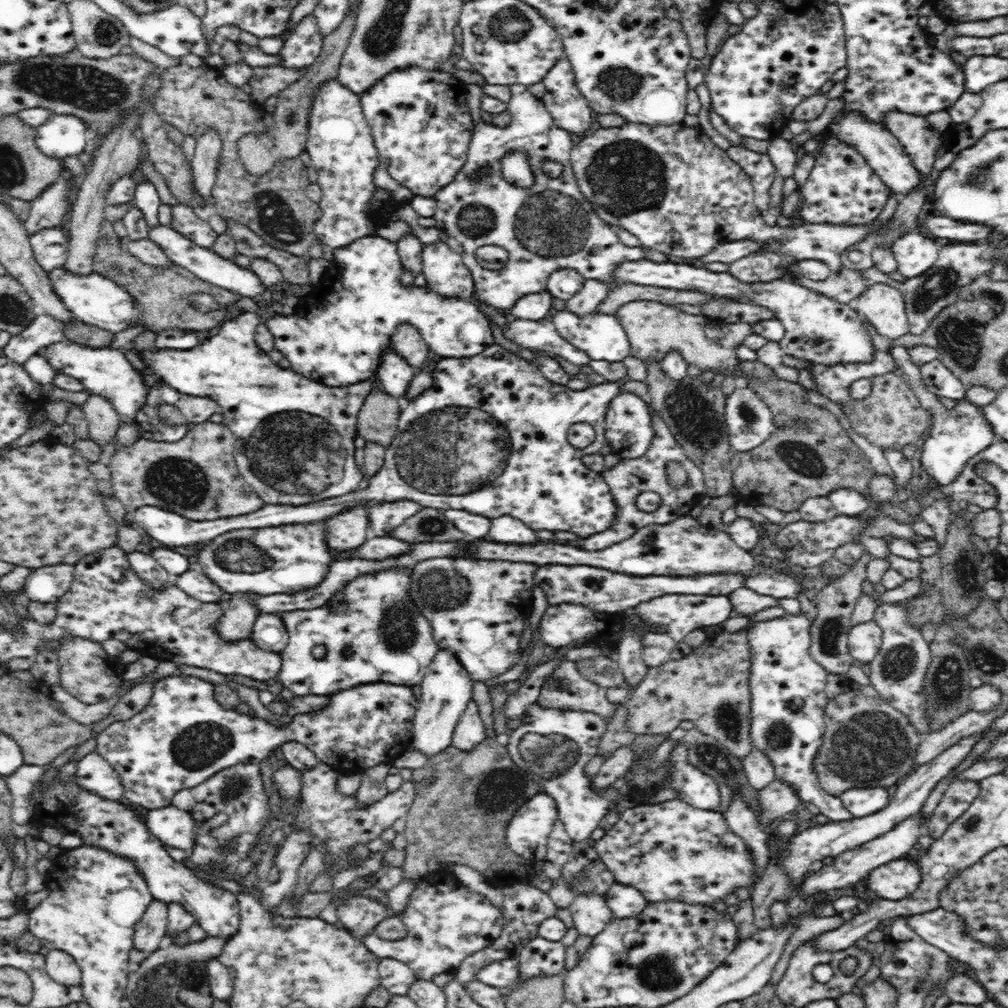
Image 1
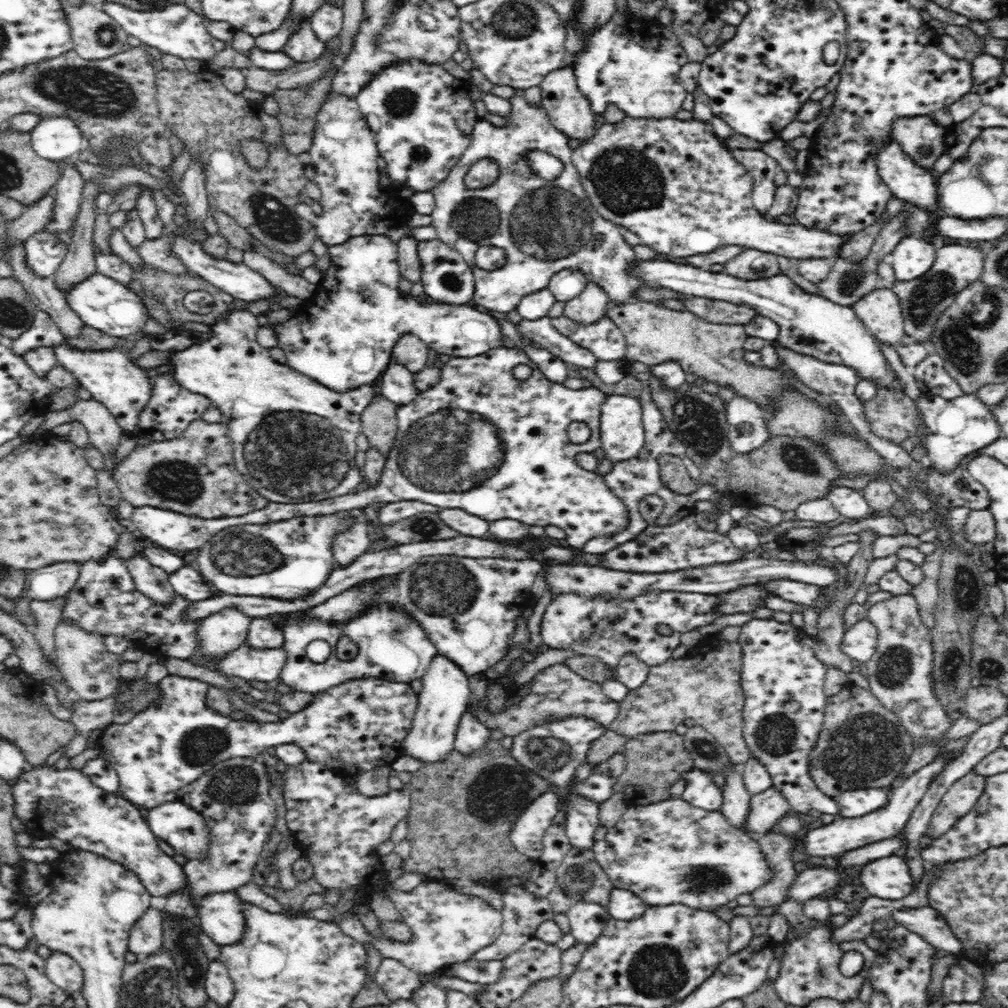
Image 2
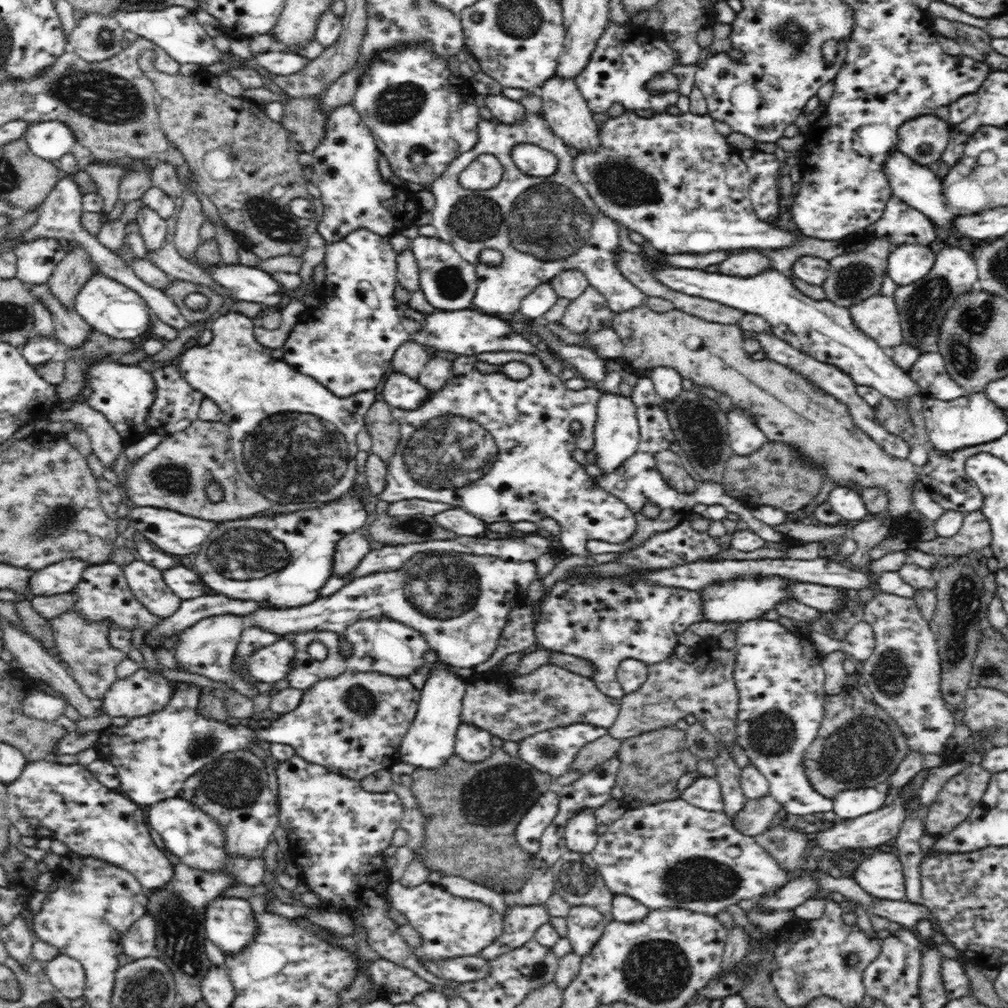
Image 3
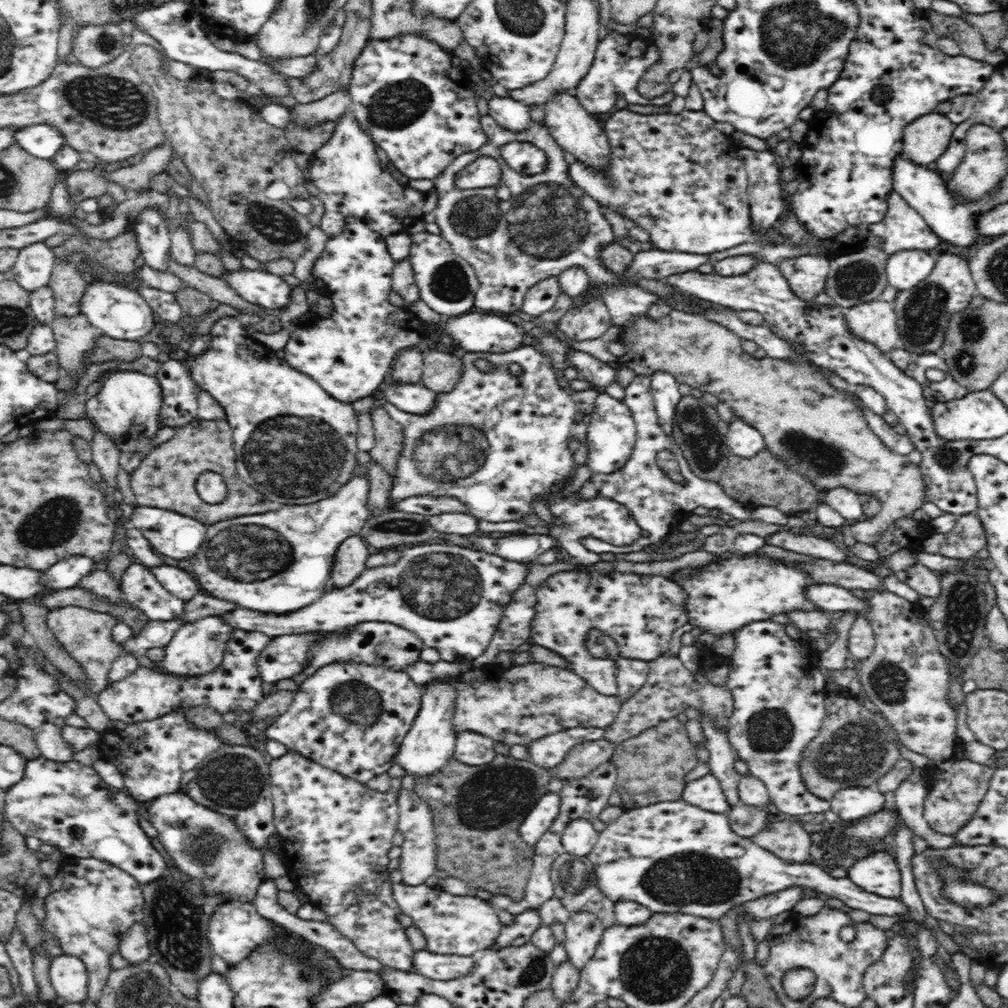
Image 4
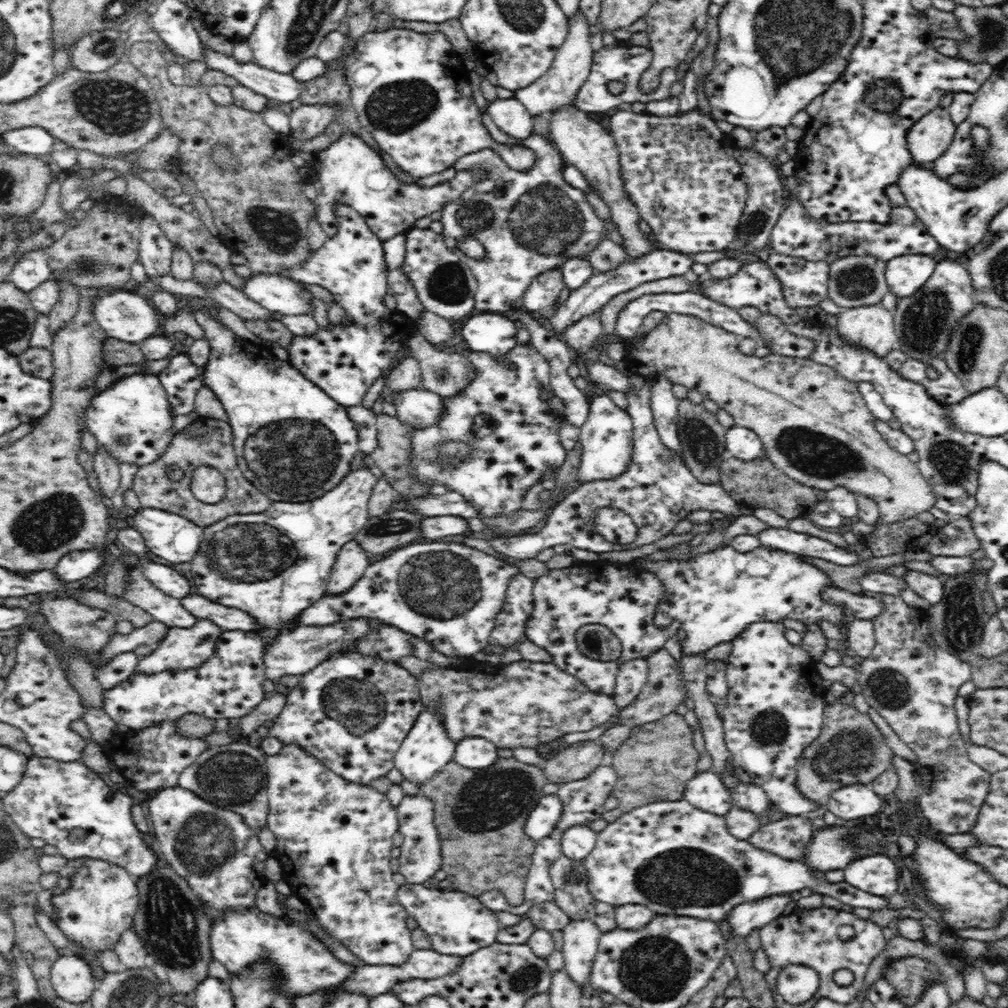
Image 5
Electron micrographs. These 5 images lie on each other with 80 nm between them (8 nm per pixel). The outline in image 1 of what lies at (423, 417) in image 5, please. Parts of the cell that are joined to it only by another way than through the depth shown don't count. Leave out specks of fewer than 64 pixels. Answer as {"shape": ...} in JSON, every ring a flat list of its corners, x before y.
{"shape":[[389,347,382,352,374,380,379,382,379,386,386,394,398,398,403,403,414,374,416,370,406,362,406,359]]}

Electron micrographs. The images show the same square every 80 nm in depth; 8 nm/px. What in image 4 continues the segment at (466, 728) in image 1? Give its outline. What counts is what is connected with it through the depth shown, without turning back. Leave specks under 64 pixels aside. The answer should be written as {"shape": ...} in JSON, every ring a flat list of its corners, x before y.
{"shape":[[465,731,456,735,453,758,462,764,480,766,488,764,496,752,494,741,483,734]]}

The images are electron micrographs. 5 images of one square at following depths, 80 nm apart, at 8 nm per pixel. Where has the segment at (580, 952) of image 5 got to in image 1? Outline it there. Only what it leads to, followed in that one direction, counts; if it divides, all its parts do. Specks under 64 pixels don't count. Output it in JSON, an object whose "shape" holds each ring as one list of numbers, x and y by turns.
{"shape":[[596,894,577,895,569,909,579,936,594,938,613,917,605,897]]}

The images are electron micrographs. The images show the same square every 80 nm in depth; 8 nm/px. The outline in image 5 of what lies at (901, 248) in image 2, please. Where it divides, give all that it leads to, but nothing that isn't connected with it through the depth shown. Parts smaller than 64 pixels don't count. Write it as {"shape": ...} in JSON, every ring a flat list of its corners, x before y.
{"shape":[[908,254,888,260,885,279,889,292,898,298,912,296,926,284,936,264,932,256,922,254]]}

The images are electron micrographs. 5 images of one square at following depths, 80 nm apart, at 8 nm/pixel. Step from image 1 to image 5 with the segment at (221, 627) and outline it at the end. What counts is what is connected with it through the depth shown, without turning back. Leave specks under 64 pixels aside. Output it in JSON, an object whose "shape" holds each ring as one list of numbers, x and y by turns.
{"shape":[[198,620,191,628,170,627,162,642,155,646,156,650,148,656,140,656,138,666,134,673,158,674,164,671,175,671,176,669,191,669,200,666,202,662,208,662,208,658,216,652,216,642,220,640,220,633,224,630,210,620]]}

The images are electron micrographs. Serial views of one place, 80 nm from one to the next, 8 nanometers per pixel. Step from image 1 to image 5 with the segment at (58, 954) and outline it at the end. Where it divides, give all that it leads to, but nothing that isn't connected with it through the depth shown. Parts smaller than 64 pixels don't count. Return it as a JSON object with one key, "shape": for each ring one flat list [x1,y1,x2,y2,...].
{"shape":[[71,953,60,955,52,965,51,983,58,997,76,1004,88,1001,98,985,88,962]]}

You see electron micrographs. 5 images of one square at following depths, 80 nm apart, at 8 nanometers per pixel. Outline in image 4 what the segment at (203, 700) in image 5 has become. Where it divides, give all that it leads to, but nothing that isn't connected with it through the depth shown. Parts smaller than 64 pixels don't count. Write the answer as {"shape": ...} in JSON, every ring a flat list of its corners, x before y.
{"shape":[[236,629,228,640,222,666,209,673,182,677,140,667,130,676,110,683,95,697,108,719,127,725,149,722,166,714,176,713,176,710,187,710,192,706,207,706,220,715,233,712,232,710,243,713,252,710,266,696,262,693,263,680,256,666,257,659,271,640,272,637,262,632]]}

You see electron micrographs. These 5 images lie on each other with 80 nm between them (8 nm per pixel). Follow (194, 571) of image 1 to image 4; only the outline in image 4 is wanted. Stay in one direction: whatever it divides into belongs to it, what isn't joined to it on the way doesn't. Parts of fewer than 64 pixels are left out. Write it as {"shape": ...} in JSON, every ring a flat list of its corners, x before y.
{"shape":[[172,565,153,566,149,569,156,581,162,584,169,594,176,596,176,599,190,601,202,592,194,576,184,569]]}

